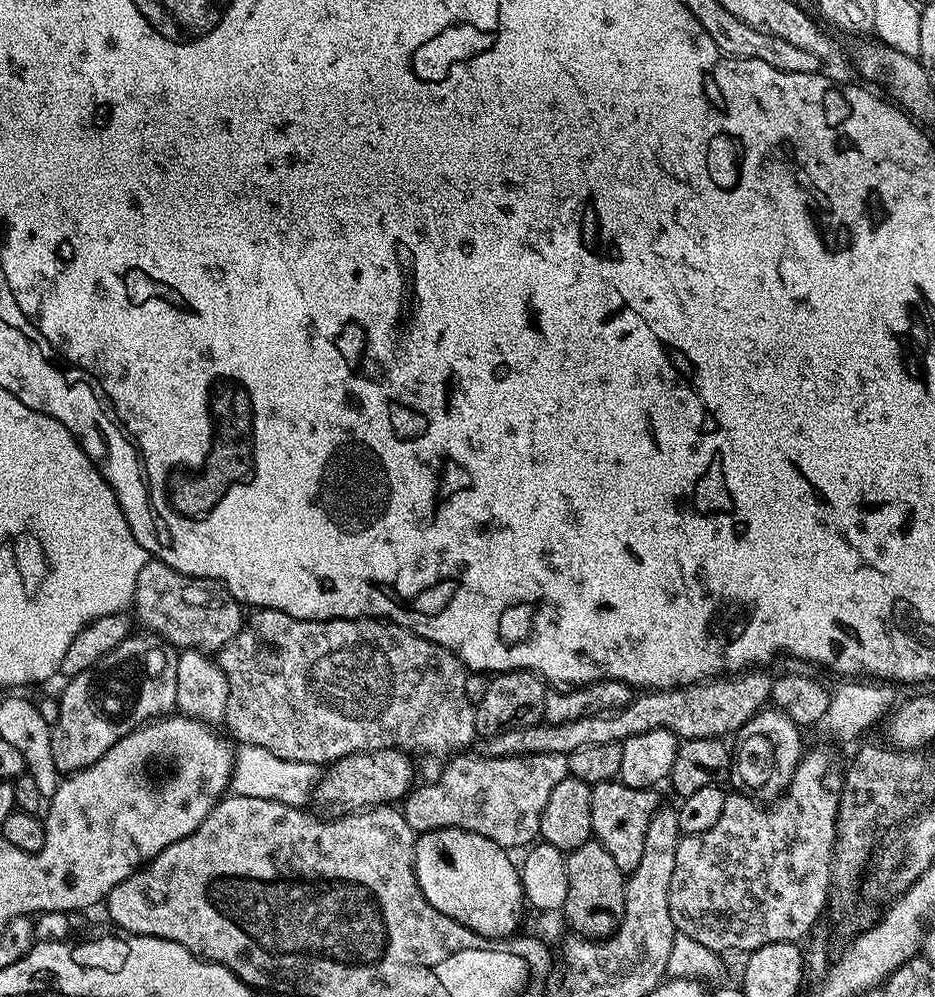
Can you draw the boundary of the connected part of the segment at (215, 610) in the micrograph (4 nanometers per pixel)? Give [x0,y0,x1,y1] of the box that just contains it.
[134,558,246,650]

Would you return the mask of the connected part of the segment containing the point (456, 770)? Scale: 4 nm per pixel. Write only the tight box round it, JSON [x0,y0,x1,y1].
[402,754,570,850]

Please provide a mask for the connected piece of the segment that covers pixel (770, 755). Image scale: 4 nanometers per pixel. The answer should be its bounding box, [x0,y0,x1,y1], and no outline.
[730,706,800,802]

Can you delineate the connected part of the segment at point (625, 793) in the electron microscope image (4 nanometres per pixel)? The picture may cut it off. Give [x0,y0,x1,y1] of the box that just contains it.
[590,779,662,874]

